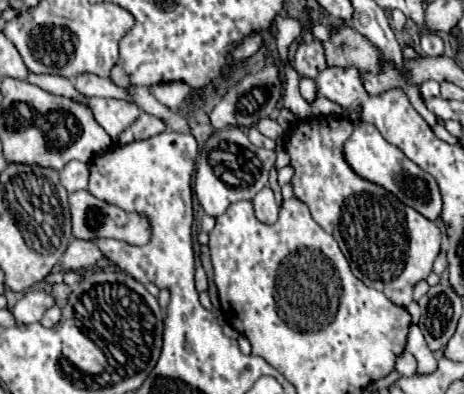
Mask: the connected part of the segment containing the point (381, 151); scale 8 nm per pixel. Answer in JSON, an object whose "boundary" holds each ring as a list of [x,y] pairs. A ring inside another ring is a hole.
{"boundary":[[[358,121],[354,125],[354,133],[346,141],[344,153],[346,153],[346,161],[350,163],[350,167],[360,177],[364,177],[364,179],[368,179],[372,183],[382,185],[384,189],[388,189],[390,193],[394,193],[402,203],[406,203],[408,207],[412,207],[418,213],[422,213],[426,219],[430,219],[430,221],[440,219],[442,195],[440,195],[436,179],[432,175],[428,175],[426,171],[422,171],[414,161],[410,161],[398,147],[394,147],[392,143],[388,143],[380,135],[380,131],[376,127],[372,127],[372,123]]]}

